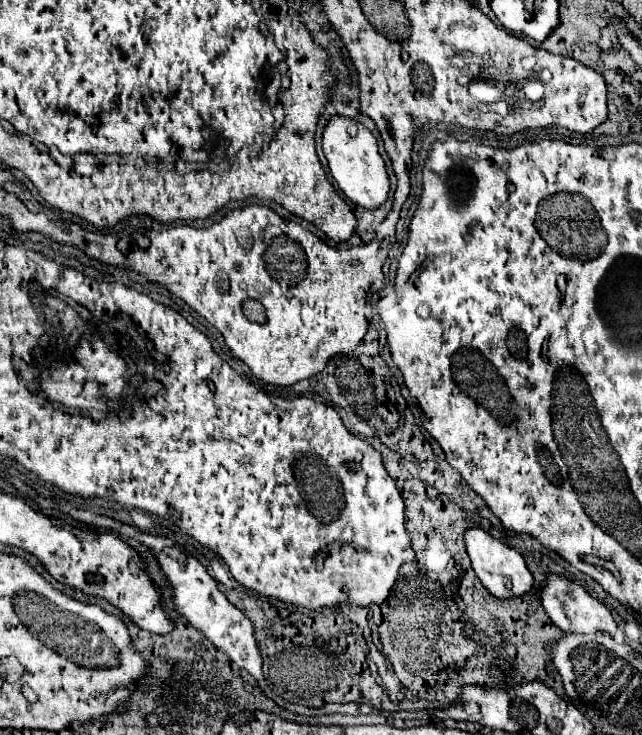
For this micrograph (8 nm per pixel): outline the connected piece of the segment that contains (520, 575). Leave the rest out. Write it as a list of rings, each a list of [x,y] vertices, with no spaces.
[[[473,526],[473,528],[465,530],[465,548],[467,548],[467,554],[471,558],[471,566],[473,566],[475,574],[479,576],[479,580],[483,582],[483,586],[493,596],[497,596],[497,598],[509,598],[509,596],[521,596],[521,594],[525,594],[525,592],[531,590],[533,576],[527,570],[523,556],[517,550],[513,550],[511,546],[507,546],[501,540],[493,538],[483,528]]]

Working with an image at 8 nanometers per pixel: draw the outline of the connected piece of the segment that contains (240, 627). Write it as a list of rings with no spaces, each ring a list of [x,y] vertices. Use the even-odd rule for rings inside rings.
[[[78,510],[71,512],[72,518],[78,522],[84,524],[91,524],[93,526],[103,526],[103,528],[109,528],[117,534],[123,534],[123,536],[129,536],[129,538],[135,538],[139,540],[141,544],[147,544],[149,550],[157,556],[157,562],[159,562],[159,568],[163,570],[163,574],[167,576],[167,582],[171,584],[171,590],[173,590],[173,604],[175,604],[175,610],[177,614],[193,628],[197,628],[219,652],[225,652],[239,668],[245,668],[263,688],[263,674],[261,674],[261,654],[259,654],[259,648],[255,644],[255,638],[253,638],[253,626],[251,622],[245,618],[243,612],[239,612],[227,598],[225,594],[217,588],[217,582],[207,574],[205,566],[195,558],[195,556],[189,556],[185,552],[179,552],[177,556],[169,556],[169,548],[173,546],[171,540],[167,538],[161,538],[161,536],[151,536],[147,532],[139,532],[135,528],[129,528],[125,524],[119,524],[119,522],[113,522],[105,516],[95,516],[87,510]]]

